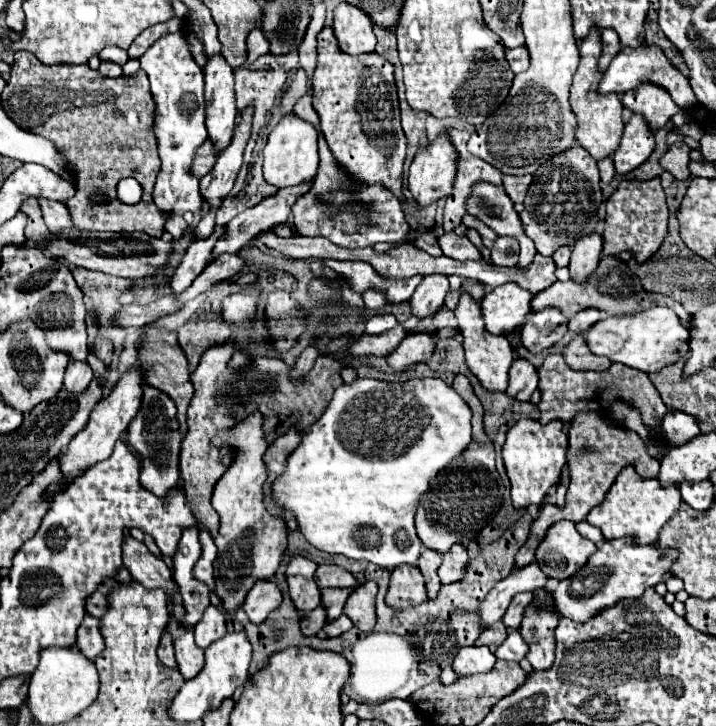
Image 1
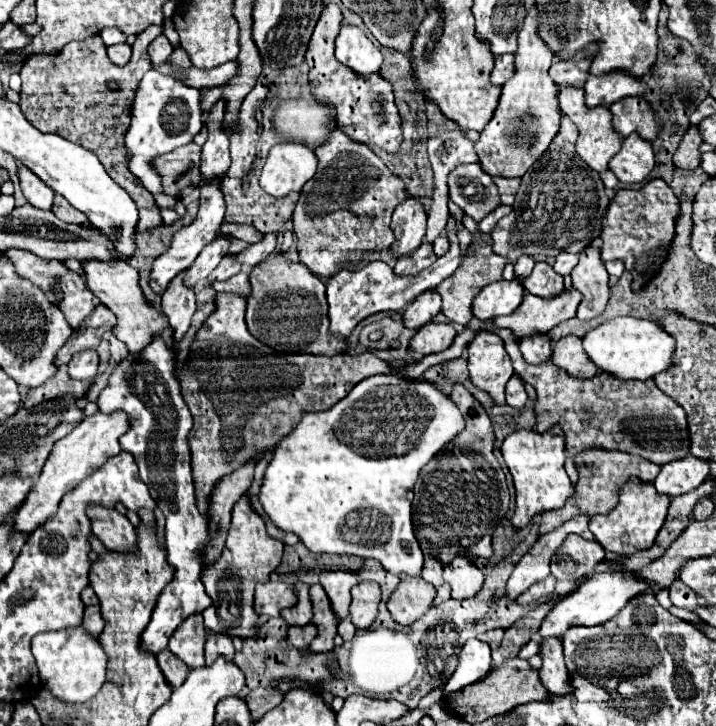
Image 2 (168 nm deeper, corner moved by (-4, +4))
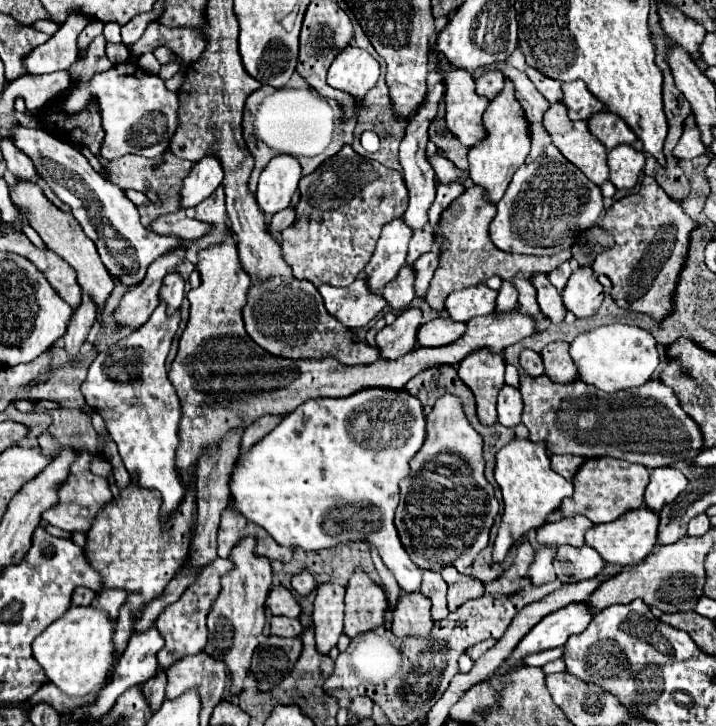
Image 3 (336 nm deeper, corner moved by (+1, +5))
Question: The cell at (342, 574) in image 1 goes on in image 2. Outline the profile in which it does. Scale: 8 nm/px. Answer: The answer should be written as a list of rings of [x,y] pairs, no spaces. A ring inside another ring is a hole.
[[[323,572],[319,576],[321,586],[325,588],[329,600],[331,600],[331,608],[333,614],[337,616],[337,622],[341,622],[343,618],[349,616],[349,604],[351,604],[351,586],[357,584],[357,576],[353,572]]]

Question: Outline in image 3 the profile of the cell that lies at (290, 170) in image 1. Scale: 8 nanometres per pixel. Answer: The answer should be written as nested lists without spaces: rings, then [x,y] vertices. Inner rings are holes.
[[[276,155],[260,173],[256,201],[260,209],[268,215],[274,215],[290,205],[292,195],[296,193],[298,181],[302,177],[302,167],[292,155]]]

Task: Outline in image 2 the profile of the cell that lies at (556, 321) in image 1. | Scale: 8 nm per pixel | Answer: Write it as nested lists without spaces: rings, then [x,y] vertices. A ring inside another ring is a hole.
[[[535,334],[531,338],[523,338],[519,342],[519,348],[521,348],[523,358],[533,366],[543,364],[551,358],[551,342],[545,334]]]

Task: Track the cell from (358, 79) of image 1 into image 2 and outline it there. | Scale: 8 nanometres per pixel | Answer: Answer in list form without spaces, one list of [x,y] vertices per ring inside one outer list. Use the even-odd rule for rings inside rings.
[[[327,4],[323,8],[305,54],[313,92],[317,100],[329,102],[335,106],[337,110],[335,120],[341,132],[345,132],[353,140],[359,140],[367,146],[379,146],[387,152],[397,152],[403,140],[403,132],[401,132],[401,118],[393,102],[391,84],[385,82],[379,74],[373,74],[369,78],[359,78],[335,60],[333,50],[335,50],[335,38],[339,34],[339,12],[341,8],[337,4]]]

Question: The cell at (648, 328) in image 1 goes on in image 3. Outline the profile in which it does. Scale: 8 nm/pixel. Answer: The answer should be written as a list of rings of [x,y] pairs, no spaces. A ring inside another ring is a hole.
[[[622,323],[596,327],[588,333],[578,335],[570,345],[570,355],[578,365],[578,377],[590,385],[596,385],[602,391],[640,387],[646,381],[650,381],[652,373],[660,363],[658,343],[652,337],[652,333],[634,325],[622,325]]]

